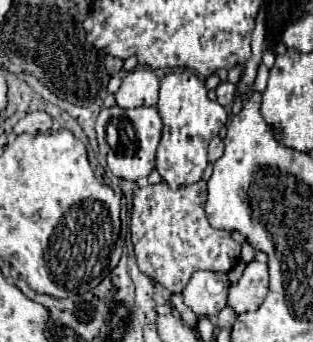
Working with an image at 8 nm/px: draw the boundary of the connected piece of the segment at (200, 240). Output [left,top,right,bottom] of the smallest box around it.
[132,182,240,292]

